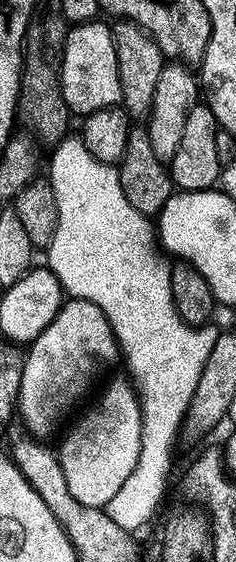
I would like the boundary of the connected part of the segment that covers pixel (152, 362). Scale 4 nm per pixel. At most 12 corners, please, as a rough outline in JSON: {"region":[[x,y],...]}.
{"region":[[53,235],[68,298],[101,307],[143,416],[105,507],[136,531],[220,330],[186,325],[154,236]]}

